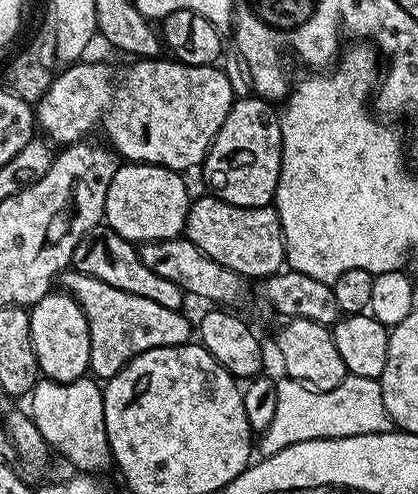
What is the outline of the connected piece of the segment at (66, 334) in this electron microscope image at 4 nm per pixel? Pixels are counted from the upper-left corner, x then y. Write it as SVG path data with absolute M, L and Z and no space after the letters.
M52 293L30 308L30 313L31 340L40 376L58 383L84 378L89 371L89 325L81 305L72 295Z

